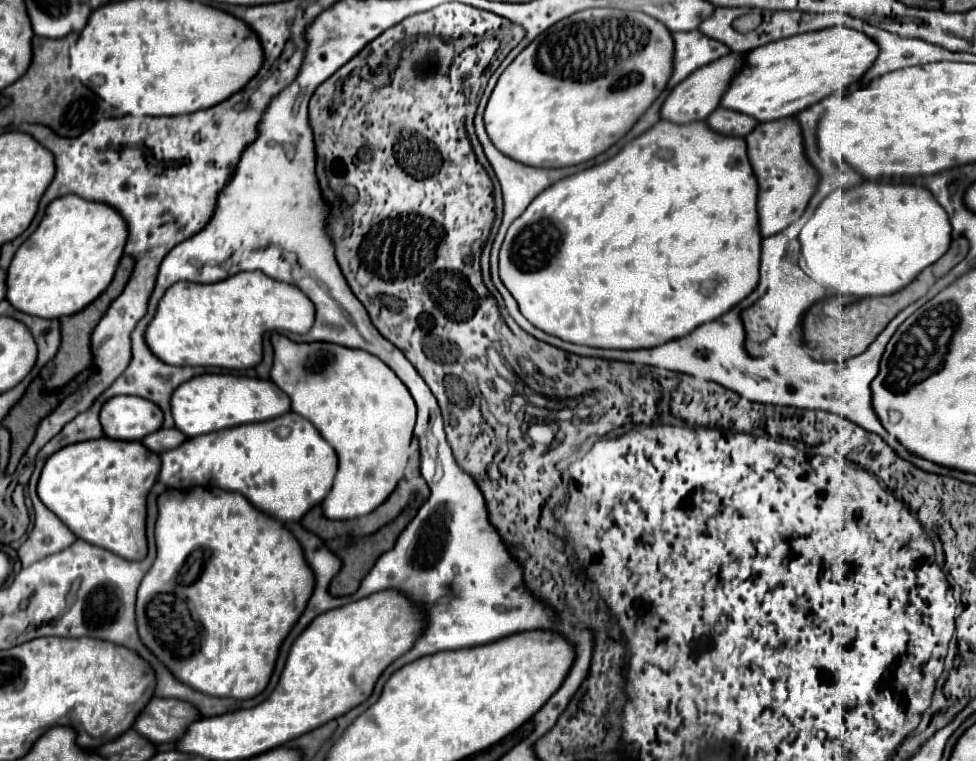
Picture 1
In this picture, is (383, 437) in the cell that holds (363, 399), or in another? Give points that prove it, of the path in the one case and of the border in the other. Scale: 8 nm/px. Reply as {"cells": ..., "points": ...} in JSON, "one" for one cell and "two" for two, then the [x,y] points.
{"cells":"one","points":[[373,417]]}

